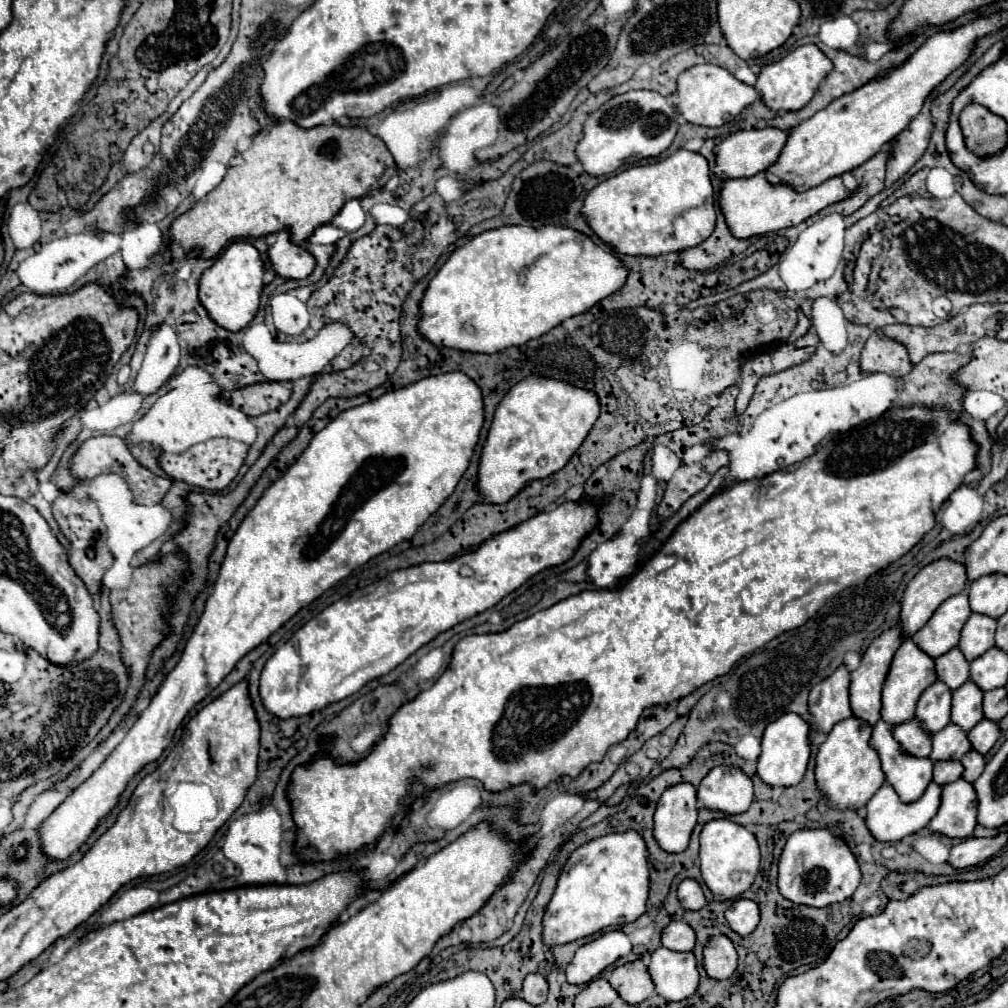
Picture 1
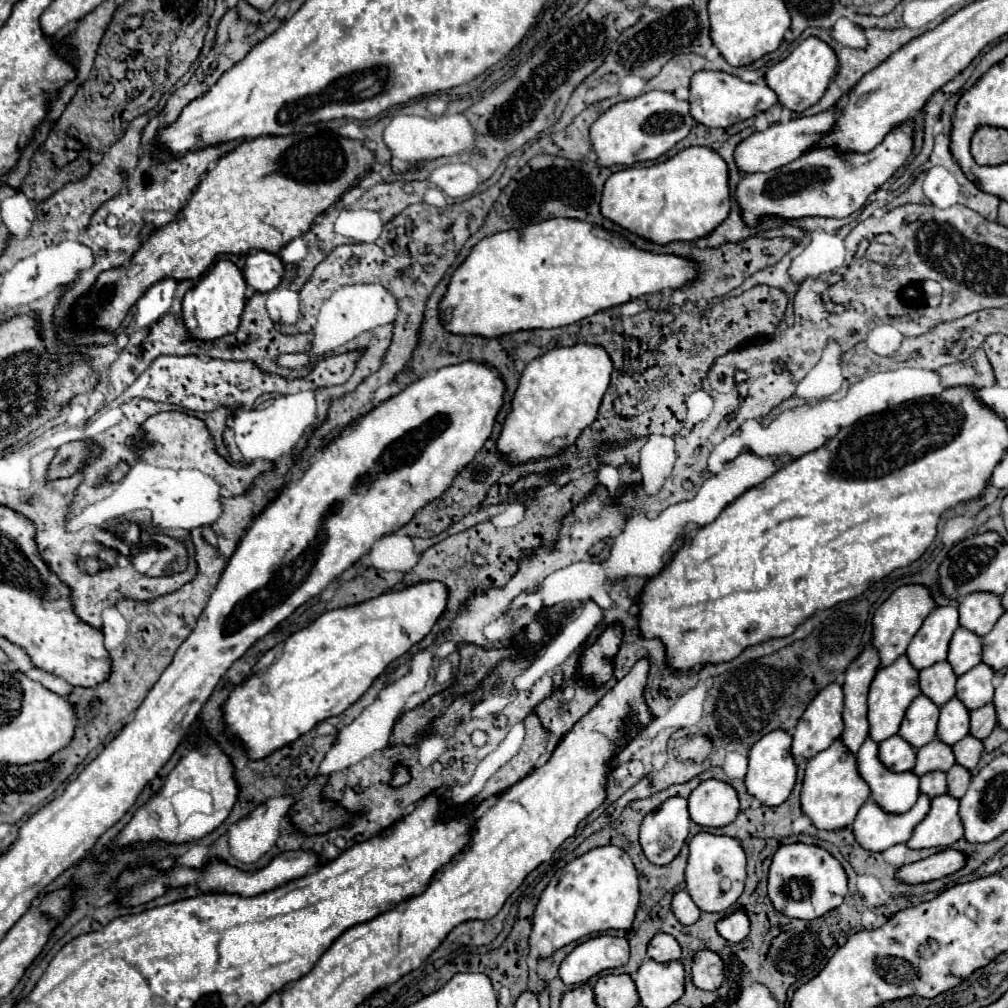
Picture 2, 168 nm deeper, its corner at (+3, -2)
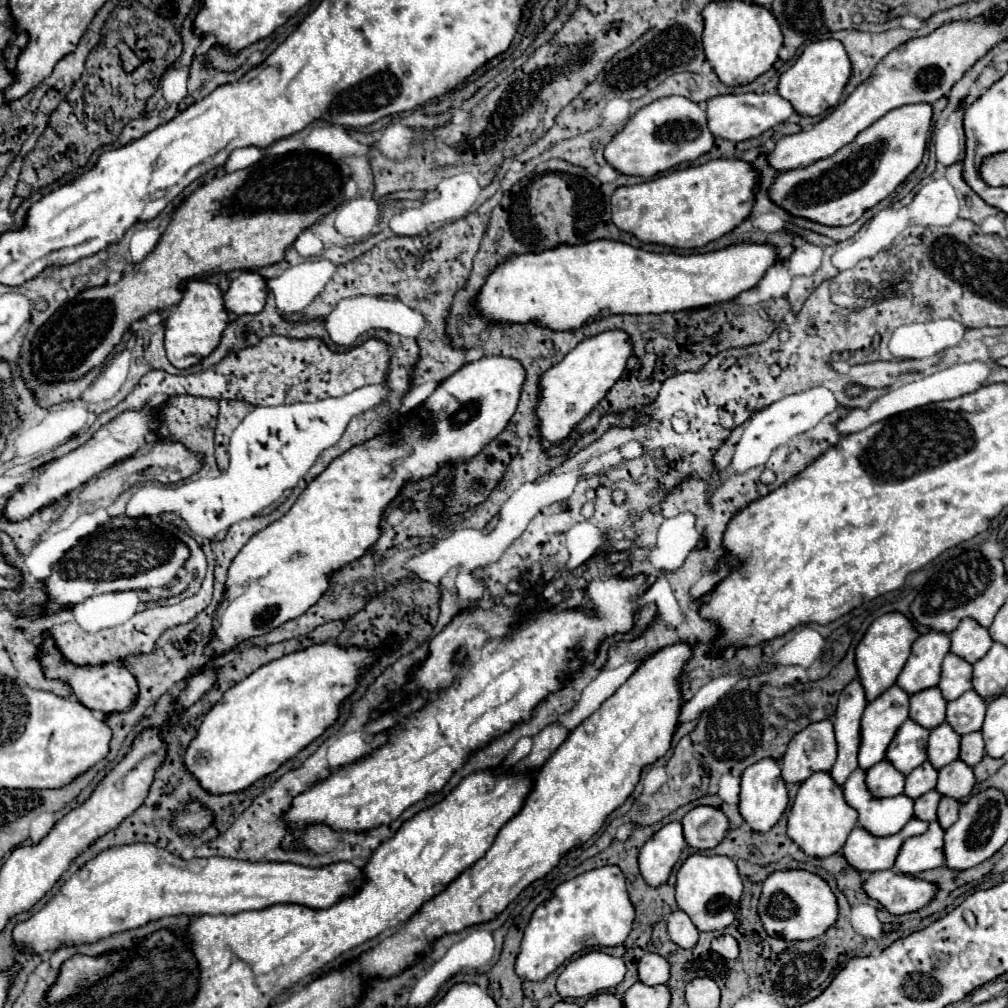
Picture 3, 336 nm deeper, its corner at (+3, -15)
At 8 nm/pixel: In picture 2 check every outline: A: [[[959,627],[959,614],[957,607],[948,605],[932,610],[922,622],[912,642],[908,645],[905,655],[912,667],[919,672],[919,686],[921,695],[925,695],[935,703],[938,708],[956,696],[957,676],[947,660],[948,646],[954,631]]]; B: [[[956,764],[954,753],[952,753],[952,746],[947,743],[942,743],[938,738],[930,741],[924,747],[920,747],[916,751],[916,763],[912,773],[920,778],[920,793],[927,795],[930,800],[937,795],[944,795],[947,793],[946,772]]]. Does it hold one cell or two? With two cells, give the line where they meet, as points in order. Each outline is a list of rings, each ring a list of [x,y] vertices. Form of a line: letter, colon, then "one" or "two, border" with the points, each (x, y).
A: two, border (947, 660), (934, 662), (930, 666), (918, 671)
B: two, border (945, 773), (941, 770), (931, 770), (918, 777)

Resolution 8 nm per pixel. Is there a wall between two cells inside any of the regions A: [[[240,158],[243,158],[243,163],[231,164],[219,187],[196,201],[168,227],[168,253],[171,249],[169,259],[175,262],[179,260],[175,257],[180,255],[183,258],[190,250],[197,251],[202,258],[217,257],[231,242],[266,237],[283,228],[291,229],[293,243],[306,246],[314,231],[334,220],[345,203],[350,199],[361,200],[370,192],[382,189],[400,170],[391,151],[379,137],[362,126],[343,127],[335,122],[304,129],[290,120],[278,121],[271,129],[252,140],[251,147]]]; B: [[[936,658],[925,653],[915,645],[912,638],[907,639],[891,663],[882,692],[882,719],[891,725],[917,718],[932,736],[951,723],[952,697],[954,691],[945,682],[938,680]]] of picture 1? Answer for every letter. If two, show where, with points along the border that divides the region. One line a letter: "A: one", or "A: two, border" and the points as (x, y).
A: one
B: two, border (938, 680), (931, 684), (918, 698), (914, 713), (915, 717)

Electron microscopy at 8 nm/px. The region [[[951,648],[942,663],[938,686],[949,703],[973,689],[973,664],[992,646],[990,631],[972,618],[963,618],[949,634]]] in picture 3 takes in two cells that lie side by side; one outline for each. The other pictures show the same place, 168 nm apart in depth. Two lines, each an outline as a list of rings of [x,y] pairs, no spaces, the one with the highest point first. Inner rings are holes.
[[[963,618],[952,633],[950,651],[974,664],[984,657],[992,646],[990,631],[972,618]]]
[[[949,652],[942,663],[940,683],[938,686],[949,703],[973,689],[973,664],[963,657]]]

